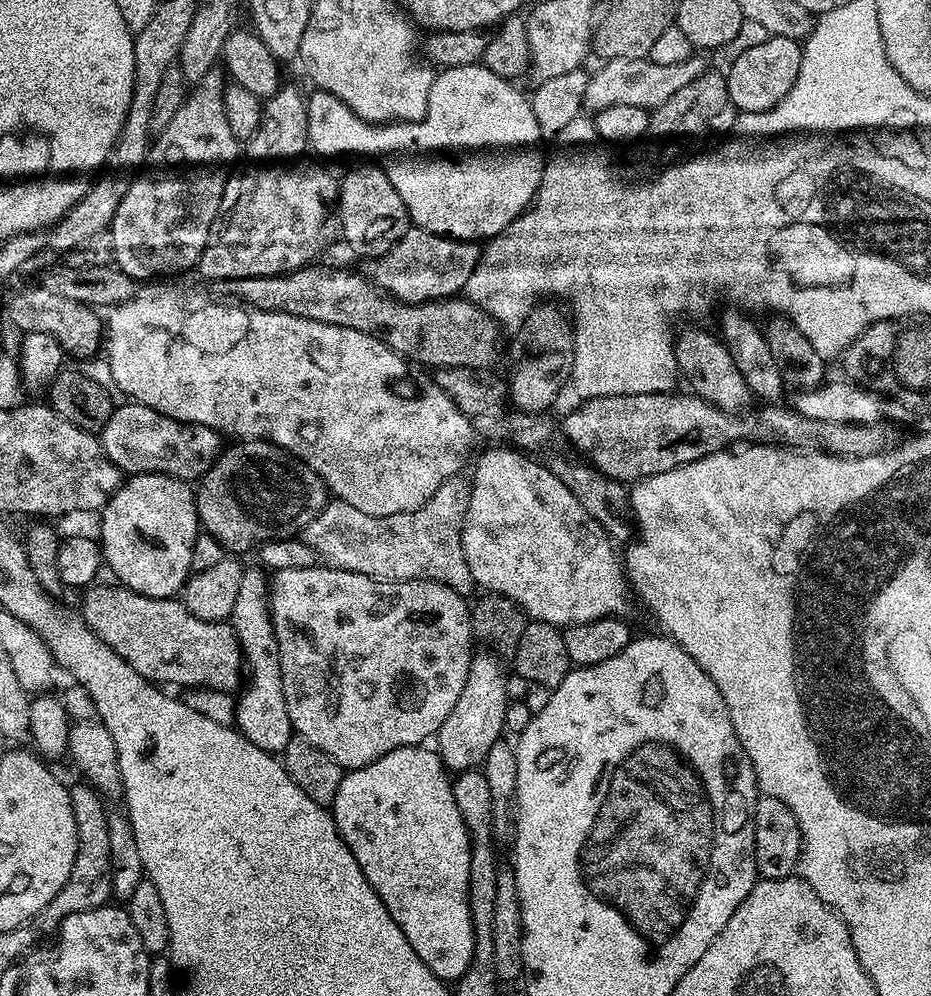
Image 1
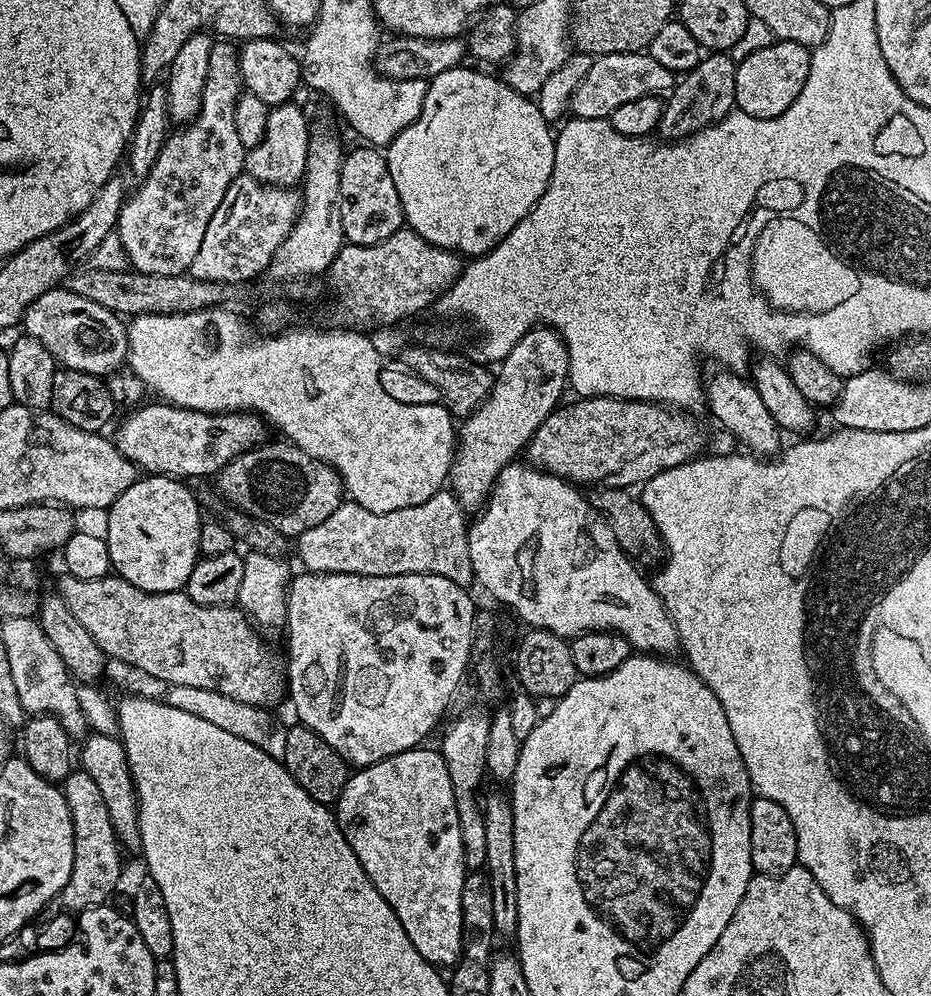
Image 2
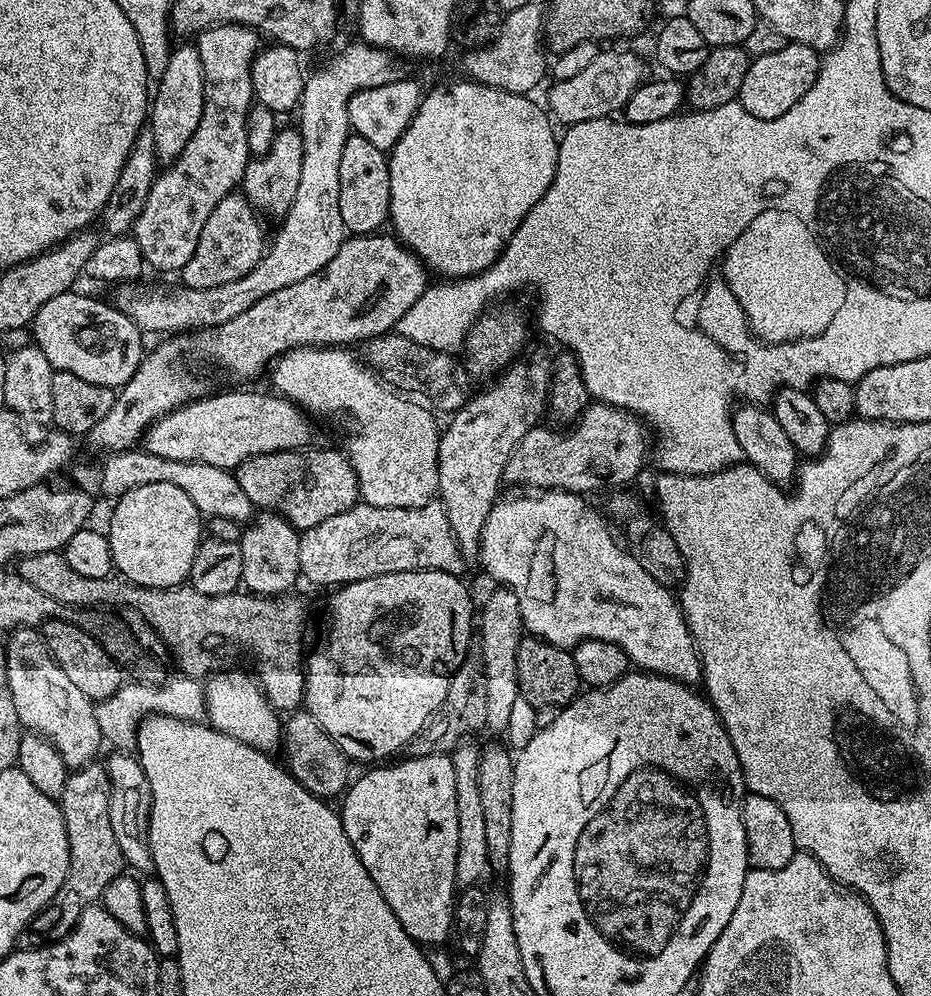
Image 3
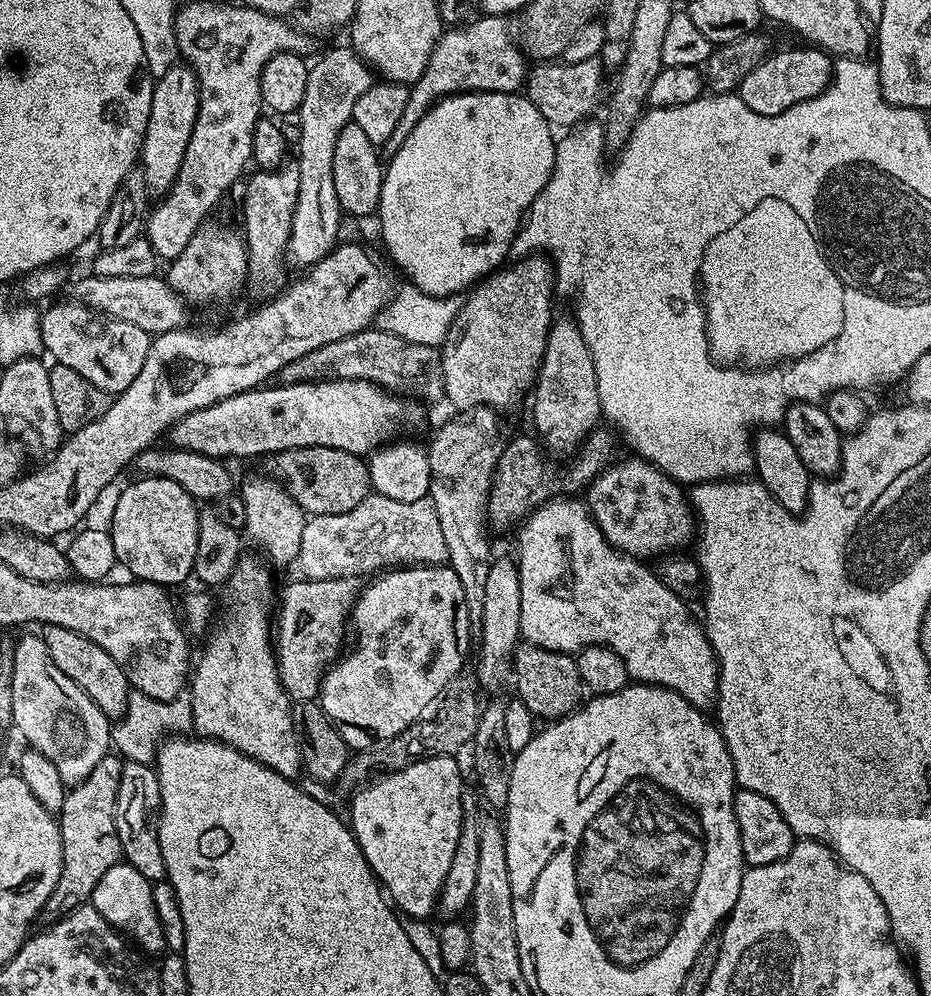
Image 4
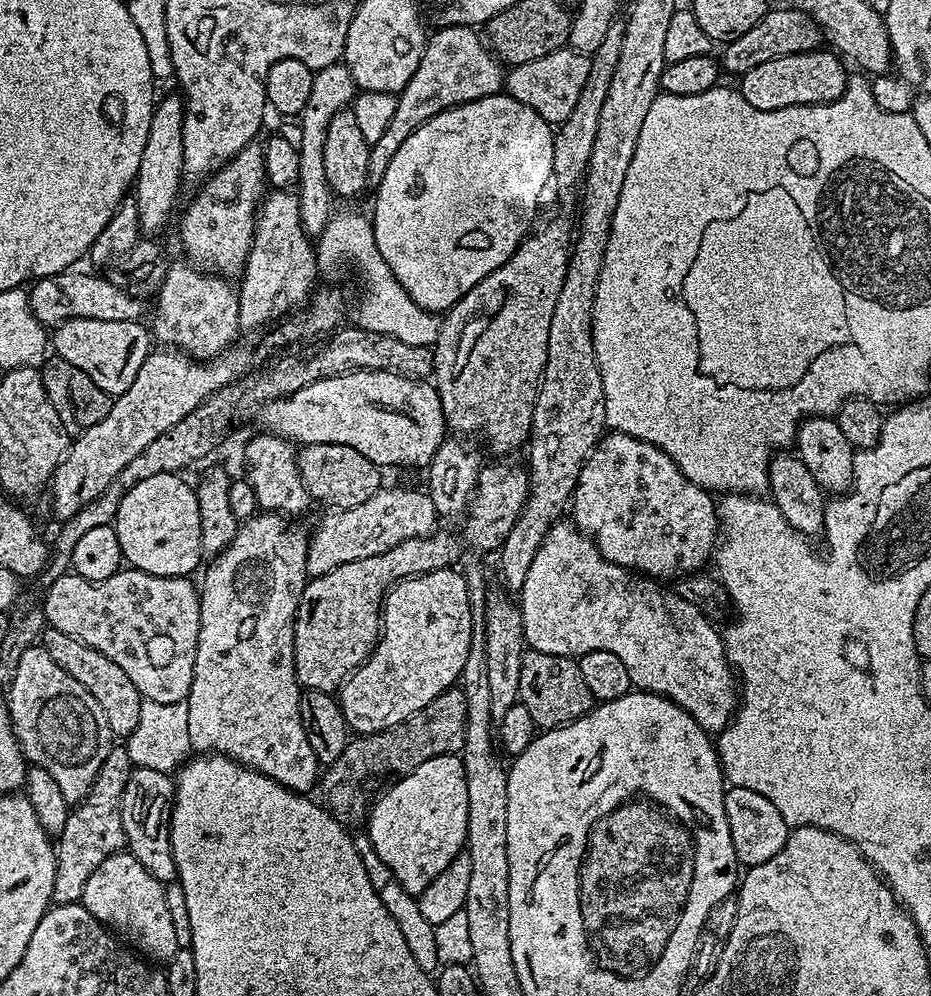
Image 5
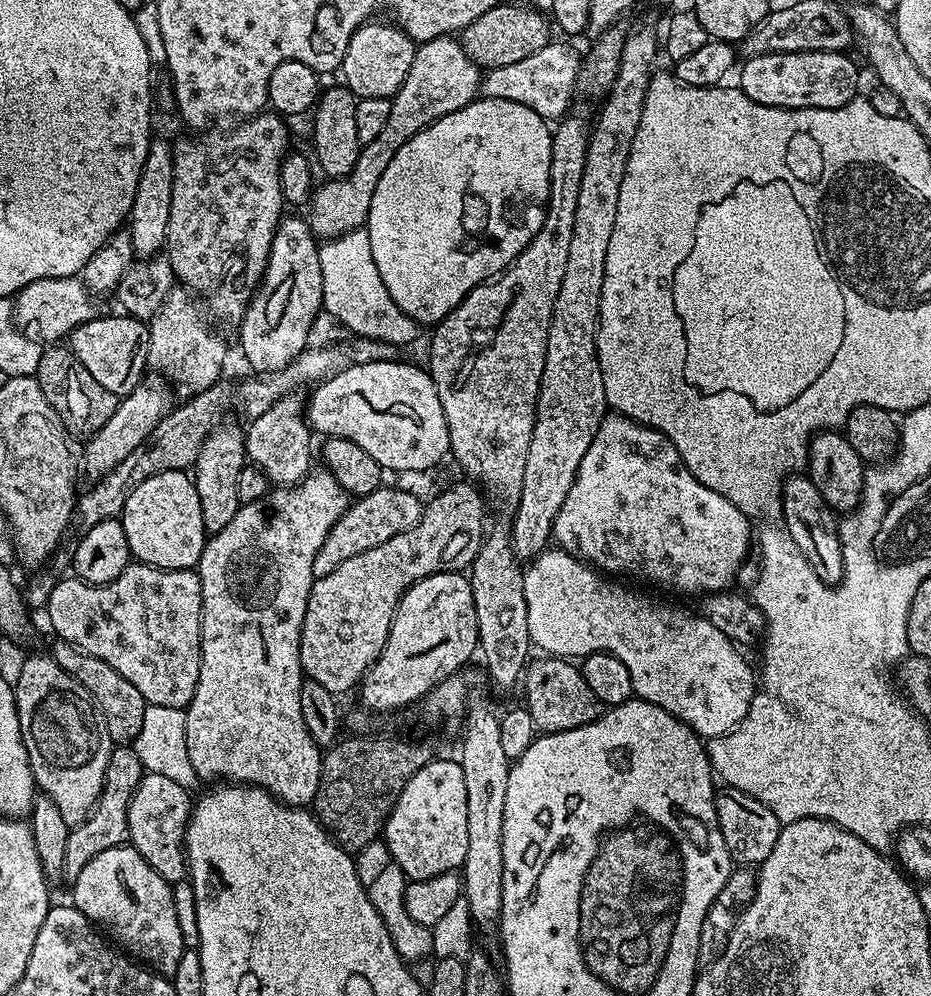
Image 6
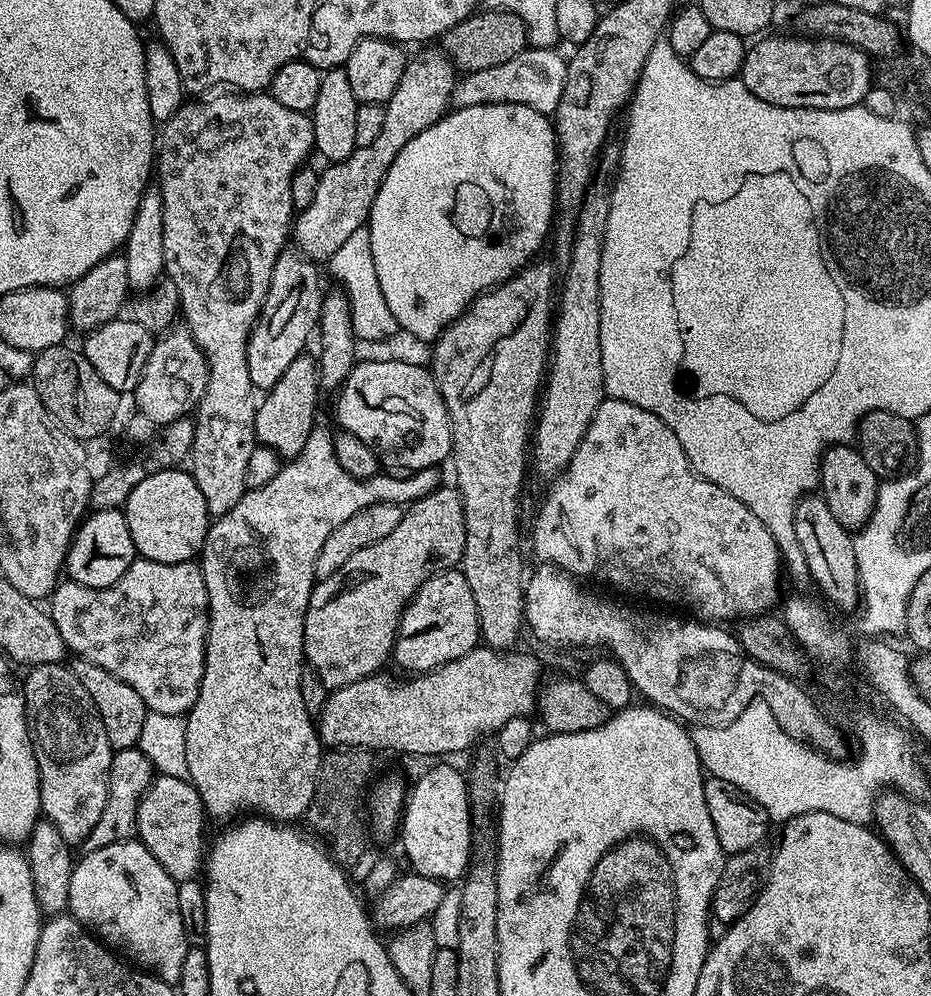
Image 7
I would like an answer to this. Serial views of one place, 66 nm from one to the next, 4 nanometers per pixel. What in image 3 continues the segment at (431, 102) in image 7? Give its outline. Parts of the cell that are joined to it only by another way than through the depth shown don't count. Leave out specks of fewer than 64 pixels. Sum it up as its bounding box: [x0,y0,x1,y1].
[464,2,550,96]

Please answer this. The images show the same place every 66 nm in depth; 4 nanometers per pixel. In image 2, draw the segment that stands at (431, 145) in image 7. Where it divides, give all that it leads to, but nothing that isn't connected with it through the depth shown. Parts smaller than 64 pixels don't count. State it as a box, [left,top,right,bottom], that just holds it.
[386,67,556,258]

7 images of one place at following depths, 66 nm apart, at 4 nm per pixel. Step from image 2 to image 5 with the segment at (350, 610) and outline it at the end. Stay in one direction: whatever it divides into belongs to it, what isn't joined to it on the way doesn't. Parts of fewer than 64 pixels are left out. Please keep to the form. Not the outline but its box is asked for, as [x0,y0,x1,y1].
[338,567,472,734]

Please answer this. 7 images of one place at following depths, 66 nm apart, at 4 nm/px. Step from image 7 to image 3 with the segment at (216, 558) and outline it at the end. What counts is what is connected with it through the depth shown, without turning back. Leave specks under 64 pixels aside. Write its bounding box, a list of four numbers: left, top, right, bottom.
[203,671,282,753]

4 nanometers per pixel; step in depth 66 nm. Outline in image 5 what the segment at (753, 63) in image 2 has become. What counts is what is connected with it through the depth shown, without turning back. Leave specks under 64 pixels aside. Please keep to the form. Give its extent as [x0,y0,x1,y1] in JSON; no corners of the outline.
[738,51,850,110]

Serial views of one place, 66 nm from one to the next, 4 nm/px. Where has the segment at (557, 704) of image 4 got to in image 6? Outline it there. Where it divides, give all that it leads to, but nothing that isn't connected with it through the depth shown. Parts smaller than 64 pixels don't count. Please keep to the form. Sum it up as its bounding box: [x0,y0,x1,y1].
[522,659,602,733]

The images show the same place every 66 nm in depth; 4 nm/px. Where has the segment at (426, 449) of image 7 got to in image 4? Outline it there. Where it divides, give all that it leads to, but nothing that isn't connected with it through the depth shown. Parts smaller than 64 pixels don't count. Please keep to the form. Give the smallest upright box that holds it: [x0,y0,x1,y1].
[170,378,424,458]

